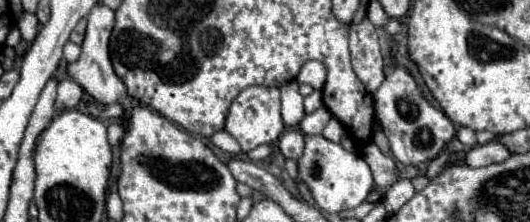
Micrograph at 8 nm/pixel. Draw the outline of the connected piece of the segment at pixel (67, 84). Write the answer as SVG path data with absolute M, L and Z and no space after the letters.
M63 79L59 81L59 87L57 87L57 101L55 101L55 107L59 111L65 111L65 109L73 109L77 107L77 103L81 101L81 95L83 95L83 89L79 83L71 81L71 79Z

